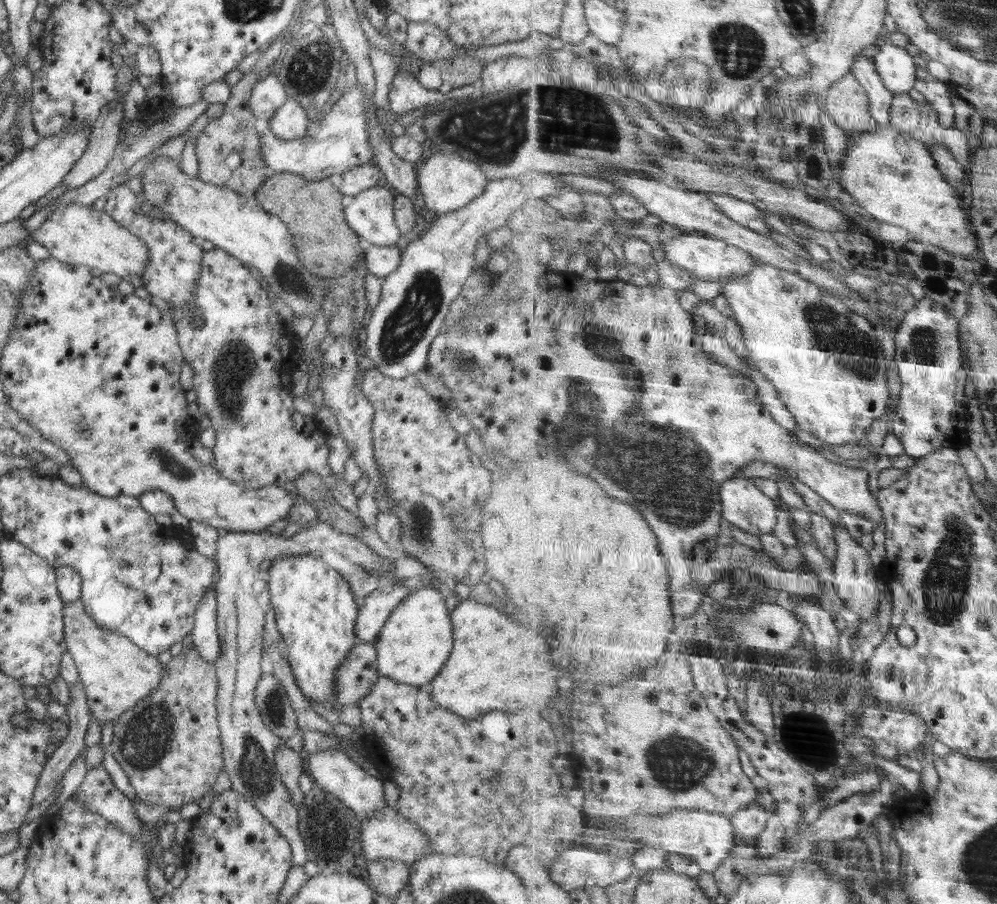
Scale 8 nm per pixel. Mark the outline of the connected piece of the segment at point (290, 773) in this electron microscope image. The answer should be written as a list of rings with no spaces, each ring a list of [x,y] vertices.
[[[284,742],[275,748],[274,756],[278,773],[281,774],[280,778],[291,796],[291,801],[296,808],[300,809],[300,804],[302,804],[302,800],[306,796],[298,787],[298,778],[303,773],[303,756],[286,746]]]

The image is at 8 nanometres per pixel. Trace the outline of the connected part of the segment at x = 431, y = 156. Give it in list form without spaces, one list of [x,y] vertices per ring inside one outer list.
[[[435,151],[429,152],[416,166],[416,173],[421,194],[424,197],[424,206],[438,215],[461,209],[480,197],[490,181],[474,162],[464,160],[456,154],[440,154]]]

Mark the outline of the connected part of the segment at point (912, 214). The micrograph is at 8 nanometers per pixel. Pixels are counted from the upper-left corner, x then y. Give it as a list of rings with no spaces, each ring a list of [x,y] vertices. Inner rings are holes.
[[[892,124],[882,126],[873,133],[862,133],[853,140],[848,158],[841,164],[838,180],[845,186],[845,190],[856,198],[864,211],[878,221],[905,228],[916,235],[916,241],[941,246],[967,262],[976,260],[981,250],[979,235],[970,229],[968,212],[964,211],[960,194],[957,194],[956,187],[941,171],[937,160],[933,158],[932,150],[925,142],[903,133]]]

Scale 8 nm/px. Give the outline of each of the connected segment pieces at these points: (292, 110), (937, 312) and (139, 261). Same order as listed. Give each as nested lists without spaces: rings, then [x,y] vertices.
[[[288,98],[272,115],[267,127],[276,137],[289,141],[306,136],[311,125],[310,119],[306,116],[306,112],[300,104],[296,100]]]
[[[927,297],[906,314],[896,332],[895,364],[898,367],[902,390],[891,427],[895,435],[904,443],[905,453],[916,459],[928,456],[942,448],[960,450],[964,446],[971,446],[967,403],[967,383],[970,378],[965,368],[960,327],[961,321],[945,304]]]
[[[78,203],[56,205],[47,219],[31,231],[29,238],[45,246],[51,256],[60,262],[96,268],[102,273],[114,272],[122,280],[128,276],[140,277],[149,259],[147,244],[137,236],[122,228],[103,210],[94,210]]]

